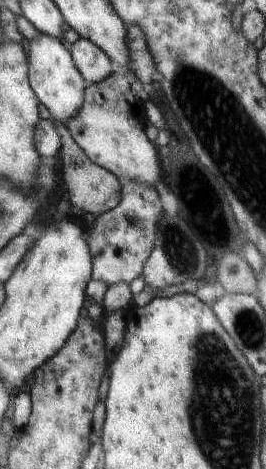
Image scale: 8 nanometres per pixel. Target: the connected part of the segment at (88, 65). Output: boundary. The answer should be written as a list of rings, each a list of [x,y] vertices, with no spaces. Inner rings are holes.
[[[83,36],[72,47],[73,57],[87,82],[102,82],[114,73],[113,60],[103,47]]]

